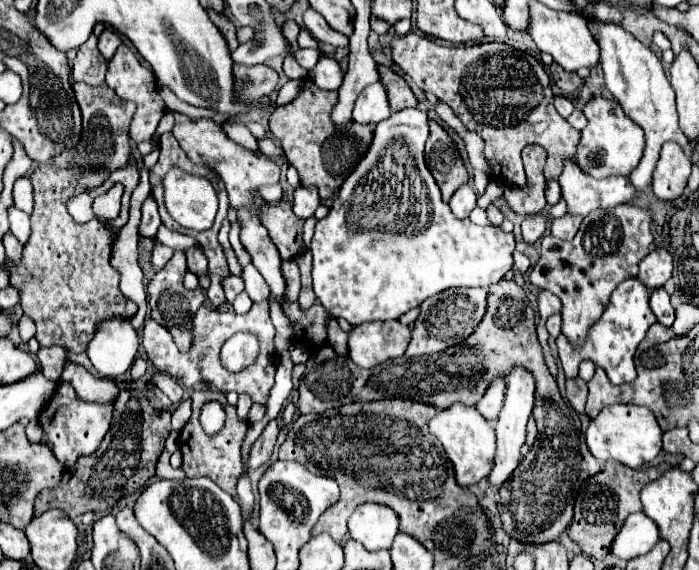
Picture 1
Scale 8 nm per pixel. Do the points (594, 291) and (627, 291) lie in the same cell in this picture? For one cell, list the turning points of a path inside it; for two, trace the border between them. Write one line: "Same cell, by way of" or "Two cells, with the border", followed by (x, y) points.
Two cells, with the border (589, 331), (593, 329), (594, 324), (598, 323), (598, 320), (601, 320), (602, 314), (610, 303), (612, 292), (622, 282), (638, 277)

